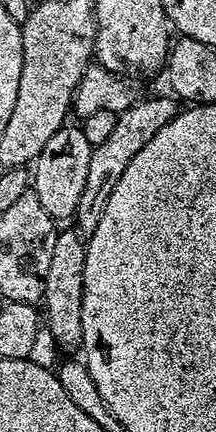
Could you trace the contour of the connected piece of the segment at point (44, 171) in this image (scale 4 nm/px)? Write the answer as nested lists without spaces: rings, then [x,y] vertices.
[[[65,124],[58,132],[54,132],[54,136],[50,136],[50,141],[37,156],[34,169],[30,174],[31,189],[38,196],[42,208],[46,208],[46,212],[50,212],[53,220],[75,219],[78,199],[82,197],[82,188],[86,188],[86,175],[90,169],[93,146],[90,144],[90,140],[86,140],[81,127],[72,125]]]

